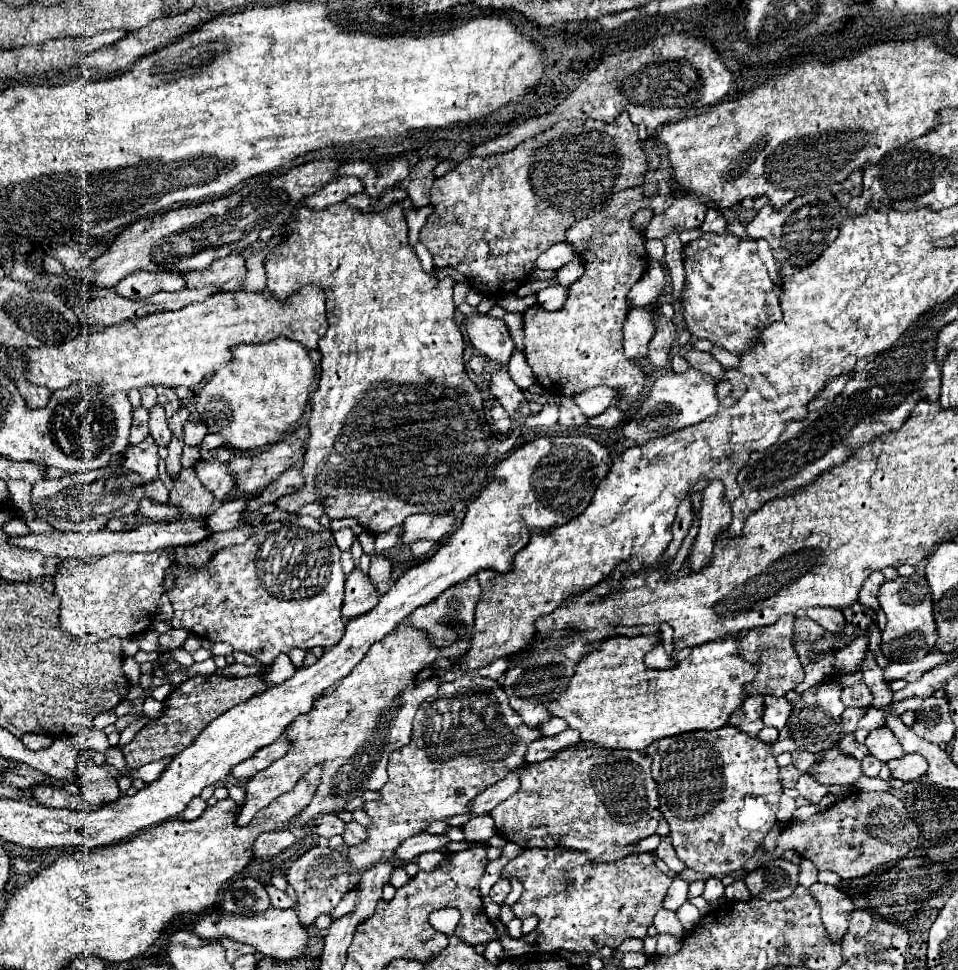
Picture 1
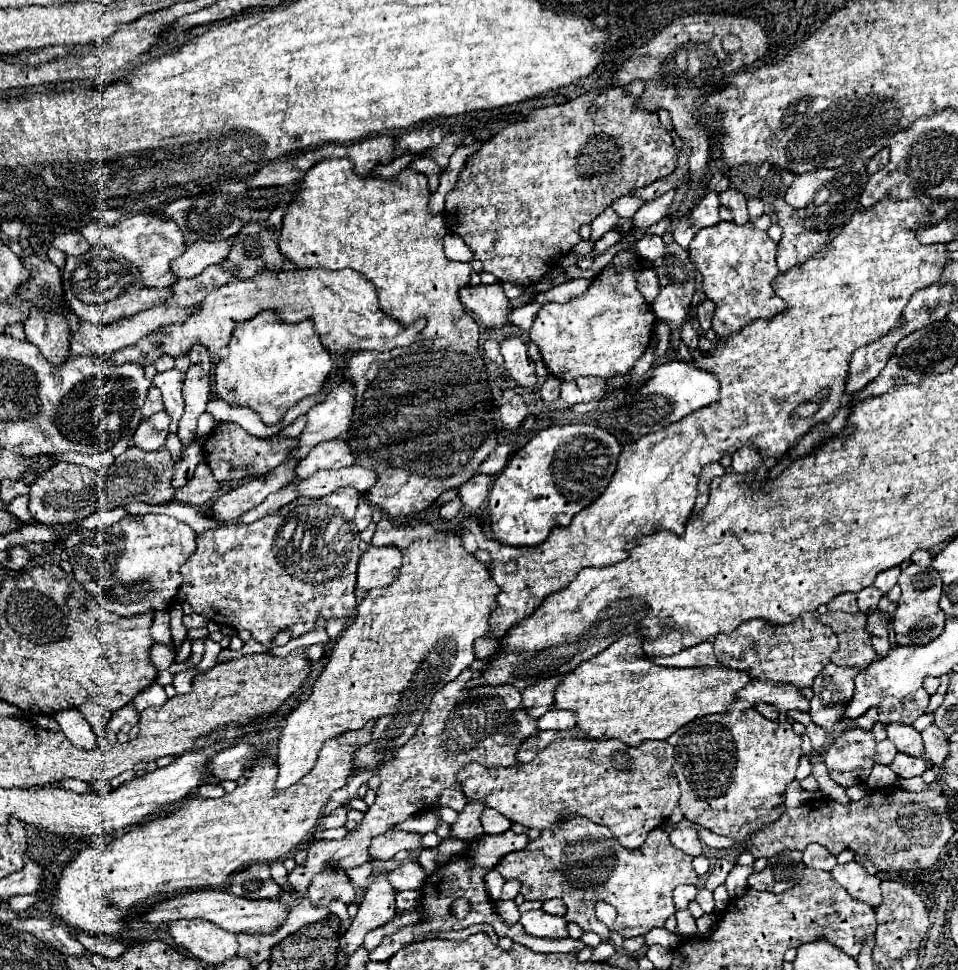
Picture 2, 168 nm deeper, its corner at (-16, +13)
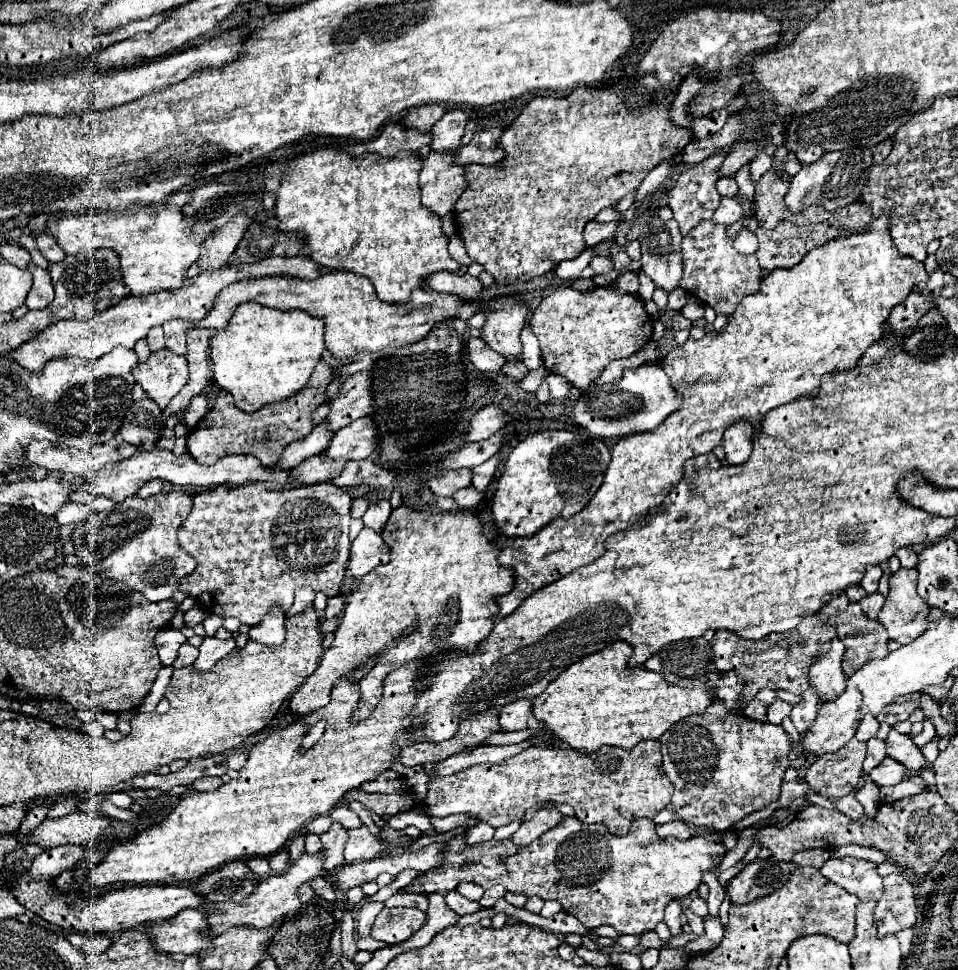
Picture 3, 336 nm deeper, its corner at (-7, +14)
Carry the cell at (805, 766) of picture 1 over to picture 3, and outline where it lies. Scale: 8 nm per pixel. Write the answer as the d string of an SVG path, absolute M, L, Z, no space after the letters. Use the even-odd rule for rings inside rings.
M807 688L807 692L803 692L803 696L801 696L801 702L791 710L791 720L793 720L795 728L799 730L799 734L805 734L809 724L815 722L817 708L819 708L819 696L815 690Z

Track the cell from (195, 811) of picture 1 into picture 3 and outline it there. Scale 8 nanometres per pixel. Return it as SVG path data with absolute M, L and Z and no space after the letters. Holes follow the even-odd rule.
M201 778L201 780L193 782L193 790L197 790L197 792L209 792L209 790L219 788L221 784L223 784L221 778Z

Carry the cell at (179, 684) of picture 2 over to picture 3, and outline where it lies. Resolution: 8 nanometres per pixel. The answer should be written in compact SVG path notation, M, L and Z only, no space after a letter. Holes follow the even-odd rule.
M205 638L199 646L199 658L193 662L193 668L197 672L207 672L213 668L213 664L221 658L225 658L235 648L235 640L217 640L217 638Z

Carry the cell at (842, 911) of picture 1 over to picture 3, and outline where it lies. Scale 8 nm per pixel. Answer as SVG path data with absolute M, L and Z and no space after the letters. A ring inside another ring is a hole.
M829 858L823 864L821 874L855 894L859 900L879 900L883 892L883 880L875 868L877 864L859 858Z

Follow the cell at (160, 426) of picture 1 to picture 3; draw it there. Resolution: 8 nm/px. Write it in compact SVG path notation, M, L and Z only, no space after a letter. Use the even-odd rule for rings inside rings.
M161 350L151 354L145 364L137 364L133 376L147 398L165 410L171 398L187 384L187 360L175 352Z

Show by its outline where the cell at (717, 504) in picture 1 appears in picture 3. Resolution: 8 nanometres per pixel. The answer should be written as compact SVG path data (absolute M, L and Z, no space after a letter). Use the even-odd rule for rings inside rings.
M741 420L739 424L733 424L731 428L727 428L723 440L723 448L727 454L727 462L729 464L745 464L751 456L751 446L753 446L753 432L755 428L751 424L747 424L745 420Z

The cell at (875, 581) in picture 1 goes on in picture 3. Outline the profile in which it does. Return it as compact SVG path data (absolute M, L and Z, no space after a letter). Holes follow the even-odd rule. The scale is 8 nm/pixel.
M875 566L875 568L867 568L867 572L865 572L863 580L861 580L861 586L865 588L865 592L869 592L869 594L877 592L877 584L879 584L881 576L883 576L883 570L881 570L881 566Z

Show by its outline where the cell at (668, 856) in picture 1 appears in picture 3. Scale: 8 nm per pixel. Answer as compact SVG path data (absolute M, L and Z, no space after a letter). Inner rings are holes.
M673 820L669 824L663 824L657 828L657 834L661 838L667 838L667 836L675 836L679 840L687 840L691 836L691 828L685 824L685 822L679 822L679 820Z

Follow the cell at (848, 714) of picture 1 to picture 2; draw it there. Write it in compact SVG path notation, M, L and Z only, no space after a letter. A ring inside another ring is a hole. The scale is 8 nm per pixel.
M870 709L868 713L864 713L862 717L858 717L858 721L852 721L852 725L854 727L860 727L860 729L866 729L866 731L870 731L872 729L872 725L878 721L878 711L876 709Z

